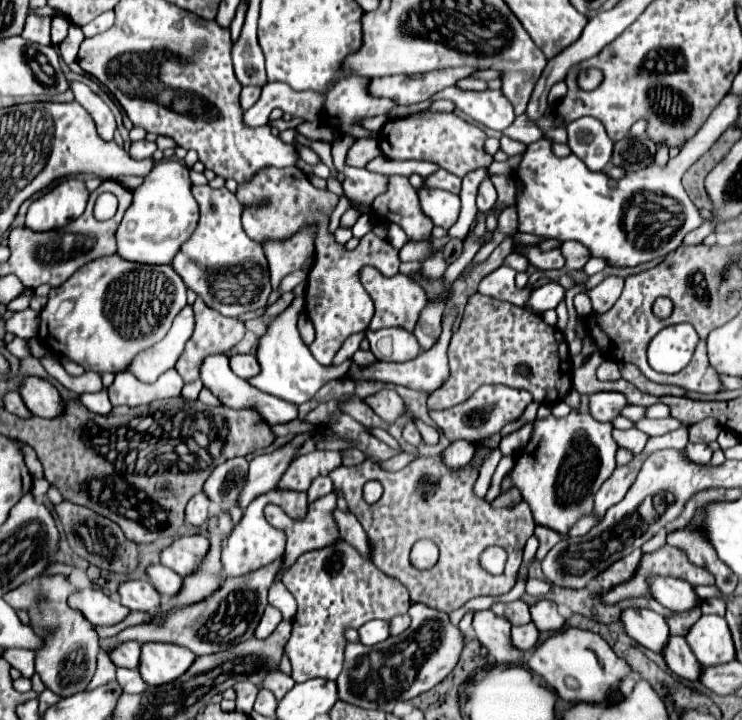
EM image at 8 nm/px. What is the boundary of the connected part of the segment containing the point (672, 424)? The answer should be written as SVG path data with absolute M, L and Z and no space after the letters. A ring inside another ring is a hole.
M672 416L664 418L664 420L650 420L650 418L643 418L636 422L636 428L646 432L648 436L660 436L660 434L666 434L670 430L676 430L680 426L686 426L678 420L672 420Z

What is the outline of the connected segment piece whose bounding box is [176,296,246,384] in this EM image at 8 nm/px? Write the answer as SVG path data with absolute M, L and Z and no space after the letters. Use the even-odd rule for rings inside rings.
M198 296L196 302L194 302L194 314L196 314L196 328L194 328L194 334L192 338L186 342L186 348L182 352L182 356L178 358L178 364L176 364L176 370L178 374L182 376L182 380L188 384L188 382L194 382L194 380L200 380L200 366L202 366L202 360L210 354L226 354L232 350L232 346L236 346L246 328L244 328L244 322L240 318L226 318L222 316L220 312L214 312L214 308L208 308L206 304L202 304L202 298Z

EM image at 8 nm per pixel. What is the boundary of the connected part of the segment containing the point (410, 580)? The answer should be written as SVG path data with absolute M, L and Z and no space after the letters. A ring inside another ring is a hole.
M418 456L400 472L386 472L378 466L378 462L372 462L372 460L364 460L362 464L352 466L352 468L338 466L338 468L334 468L334 472L330 472L334 488L344 494L344 498L350 506L350 512L358 518L358 522L364 526L364 530L368 534L368 540L372 544L372 562L388 576L400 580L408 588L412 602L422 602L422 604L442 610L442 612L454 612L476 596L498 596L498 594L508 592L516 582L524 544L534 534L536 524L534 524L528 504L520 502L514 508L498 508L498 510L490 508L490 504L486 500L480 500L472 494L472 484L474 484L476 476L478 476L478 472L470 470L470 466L464 466L460 470L448 470L442 464L440 456L430 456L430 458ZM368 480L380 480L384 486L384 494L376 504L366 504L362 498L362 486ZM422 538L432 540L440 550L438 562L428 570L418 570L410 562L410 550L412 550L414 542L418 542ZM490 546L500 546L508 554L506 570L500 576L494 576L480 566L480 556Z

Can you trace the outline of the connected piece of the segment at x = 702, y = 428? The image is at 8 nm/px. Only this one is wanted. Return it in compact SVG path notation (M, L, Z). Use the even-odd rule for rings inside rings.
M706 418L706 420L690 426L690 442L694 442L694 444L698 444L698 442L704 442L704 444L714 442L716 436L718 436L718 432L720 432L718 420Z

